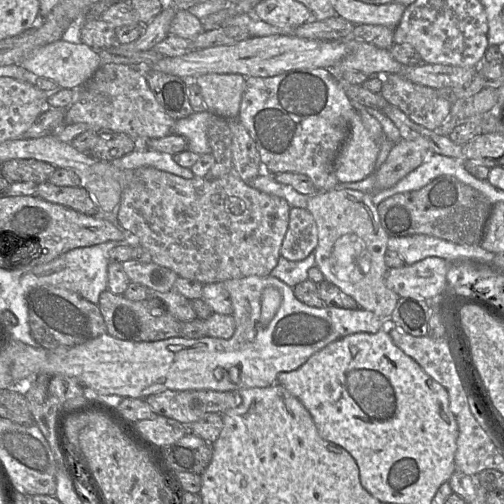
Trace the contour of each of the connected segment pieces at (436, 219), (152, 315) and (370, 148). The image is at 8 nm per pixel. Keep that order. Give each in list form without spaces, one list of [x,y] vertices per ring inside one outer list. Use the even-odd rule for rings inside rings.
[[[441,175],[419,190],[397,193],[378,206],[380,222],[389,237],[435,236],[460,245],[481,245],[493,204],[481,192],[451,175]]]
[[[107,289],[99,296],[98,307],[106,325],[106,332],[112,337],[135,342],[155,342],[180,335],[182,323],[171,315],[157,297],[131,301],[124,295],[115,295]]]
[[[355,110],[350,132],[342,145],[335,163],[335,174],[341,183],[358,182],[374,170],[379,146],[364,126],[360,114]]]

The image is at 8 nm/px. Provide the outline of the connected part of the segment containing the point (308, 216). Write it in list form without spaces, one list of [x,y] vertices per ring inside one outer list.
[[[292,207],[281,256],[290,261],[301,261],[315,251],[317,244],[318,229],[313,215],[307,209]]]

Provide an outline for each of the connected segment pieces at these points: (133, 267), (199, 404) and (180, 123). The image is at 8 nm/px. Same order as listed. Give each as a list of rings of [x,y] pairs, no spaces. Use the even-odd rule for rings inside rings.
[[[131,259],[122,265],[130,282],[144,285],[151,292],[169,292],[179,278],[173,270],[153,262],[145,264]]]
[[[165,390],[144,399],[154,414],[174,419],[186,426],[204,414],[237,406],[240,397],[235,391],[214,390]]]
[[[207,110],[202,113],[193,113],[190,116],[176,121],[174,133],[187,140],[187,150],[199,155],[212,154],[207,138],[208,120],[214,115]]]

